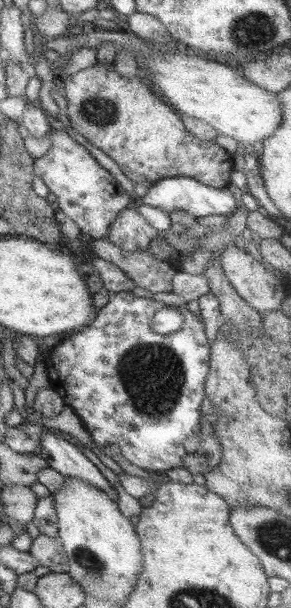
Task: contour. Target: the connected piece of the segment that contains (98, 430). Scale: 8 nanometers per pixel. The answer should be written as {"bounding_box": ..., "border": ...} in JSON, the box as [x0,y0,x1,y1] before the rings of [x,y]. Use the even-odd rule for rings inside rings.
{"bounding_box":[44,292,210,473],"border":[[[117,292],[114,293],[106,305],[97,309],[97,317],[95,321],[90,323],[88,327],[79,332],[75,332],[68,339],[59,339],[55,341],[55,345],[48,349],[45,354],[44,365],[47,369],[47,375],[50,381],[50,388],[53,388],[59,395],[61,395],[64,405],[68,405],[80,418],[85,426],[85,429],[91,434],[92,441],[96,445],[109,446],[111,444],[117,444],[122,451],[122,456],[133,465],[141,467],[141,469],[147,471],[156,471],[162,473],[175,469],[176,467],[182,467],[182,459],[187,454],[183,441],[190,435],[198,434],[201,431],[201,422],[199,422],[201,415],[201,401],[205,399],[204,387],[206,384],[206,377],[210,370],[210,345],[209,336],[205,334],[204,323],[200,318],[200,315],[196,315],[194,312],[188,310],[185,305],[170,306],[159,301],[155,301],[151,298],[137,297],[132,292]],[[169,309],[175,309],[179,311],[179,315],[183,317],[181,325],[177,331],[173,333],[167,333],[167,335],[161,335],[157,331],[153,331],[151,325],[155,325],[155,319],[153,315],[159,313],[159,311],[169,311]]]}

